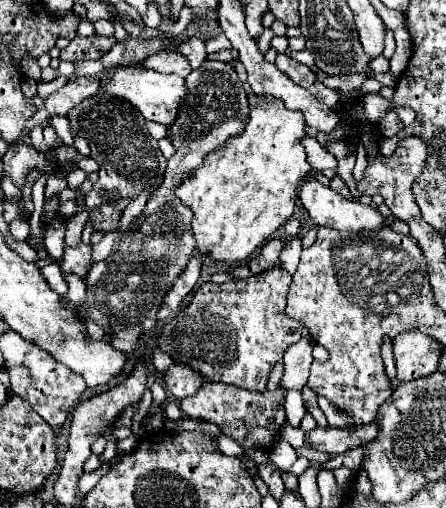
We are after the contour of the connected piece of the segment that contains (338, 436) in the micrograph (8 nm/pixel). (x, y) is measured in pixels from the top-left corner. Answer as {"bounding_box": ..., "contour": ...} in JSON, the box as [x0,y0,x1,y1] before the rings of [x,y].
{"bounding_box":[307,422,379,454],"contour":[[[371,422],[369,426],[353,426],[353,428],[315,428],[307,432],[307,442],[321,452],[343,454],[351,448],[365,446],[379,436],[379,422]]]}

